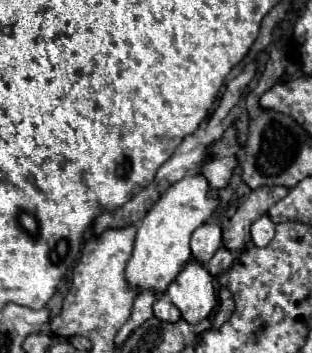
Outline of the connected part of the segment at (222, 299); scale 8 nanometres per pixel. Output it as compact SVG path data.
M221 288L221 292L219 292L219 308L217 308L215 316L213 316L213 322L215 322L215 324L227 322L229 316L233 314L233 310L235 310L235 306L233 306L233 298L231 298L229 290Z

